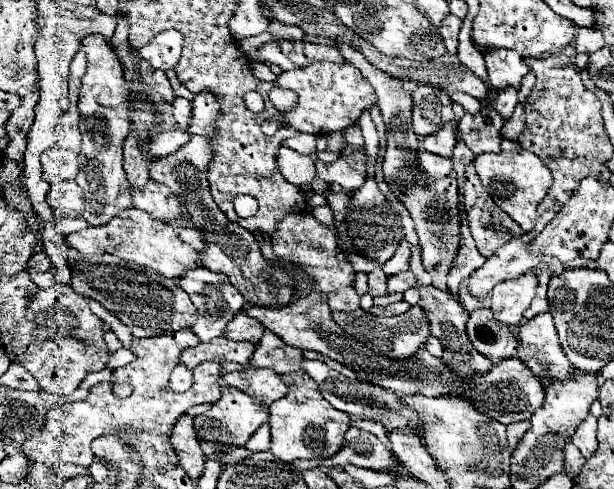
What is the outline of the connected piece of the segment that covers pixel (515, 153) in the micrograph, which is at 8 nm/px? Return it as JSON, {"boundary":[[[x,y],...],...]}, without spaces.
{"boundary":[[[503,140],[499,154],[475,156],[473,164],[475,164],[475,170],[477,170],[481,184],[487,188],[493,202],[503,212],[507,212],[525,232],[531,232],[535,228],[537,206],[543,202],[543,198],[545,198],[545,194],[553,182],[549,168],[533,152],[523,150],[513,140]]]}

